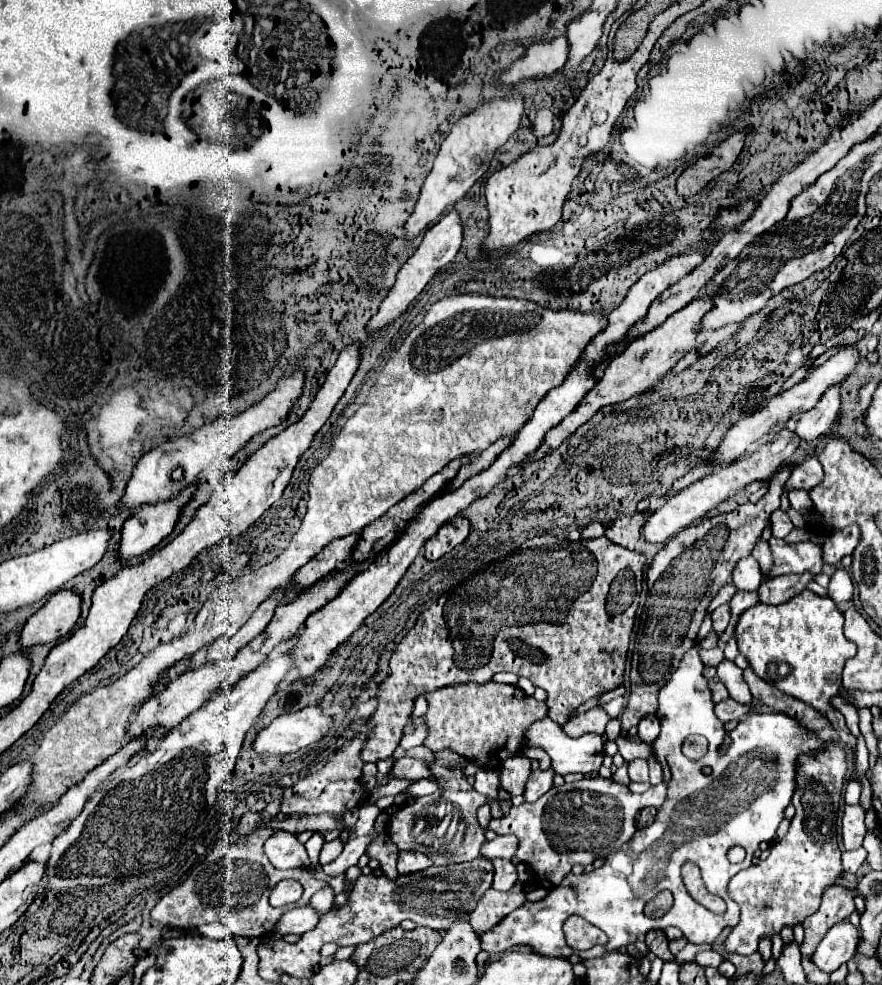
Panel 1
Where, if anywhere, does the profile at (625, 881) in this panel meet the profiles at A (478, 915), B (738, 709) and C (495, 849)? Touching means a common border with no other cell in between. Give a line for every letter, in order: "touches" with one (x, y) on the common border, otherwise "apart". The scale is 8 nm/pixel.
A: touches (503, 918)
B: touches (717, 716)
C: apart

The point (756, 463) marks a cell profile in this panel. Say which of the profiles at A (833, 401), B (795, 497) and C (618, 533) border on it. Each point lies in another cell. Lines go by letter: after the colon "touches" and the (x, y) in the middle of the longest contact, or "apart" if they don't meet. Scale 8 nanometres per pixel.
A: touches (795, 433)
B: apart
C: touches (644, 521)

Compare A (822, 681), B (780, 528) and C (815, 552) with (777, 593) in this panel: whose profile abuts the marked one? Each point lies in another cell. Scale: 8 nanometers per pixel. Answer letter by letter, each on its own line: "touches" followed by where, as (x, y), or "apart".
A: touches (784, 602)
B: apart
C: touches (784, 574)

